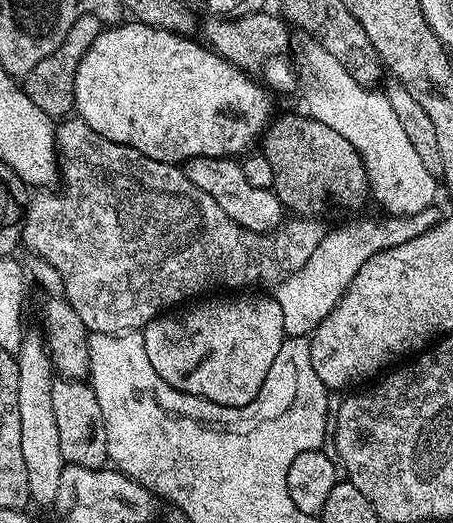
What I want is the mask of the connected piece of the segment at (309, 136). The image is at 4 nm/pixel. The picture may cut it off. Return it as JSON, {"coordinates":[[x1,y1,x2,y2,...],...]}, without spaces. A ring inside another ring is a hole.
{"coordinates":[[281,115,263,132,265,159,273,170,271,190,286,212,297,217,317,217,329,207,357,207,370,194,363,161,347,141,323,121,301,115],[302,115,302,116,301,116],[277,119,277,120,276,120]]}

